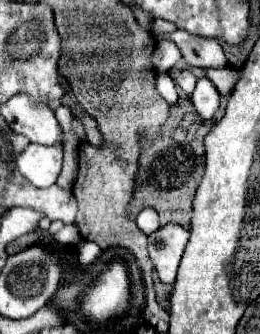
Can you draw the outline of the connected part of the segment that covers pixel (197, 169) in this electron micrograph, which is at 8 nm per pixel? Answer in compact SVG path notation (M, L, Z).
M178 99L178 107L172 105L170 117L166 119L166 125L162 125L162 135L156 141L142 141L142 153L138 161L138 177L132 193L132 201L126 207L128 217L136 217L140 209L154 207L160 215L162 225L176 223L184 229L190 227L190 215L192 215L192 199L198 189L198 181L204 173L204 159L196 157L190 141L196 133L196 129L202 125L202 119L198 117L194 105L190 99Z

